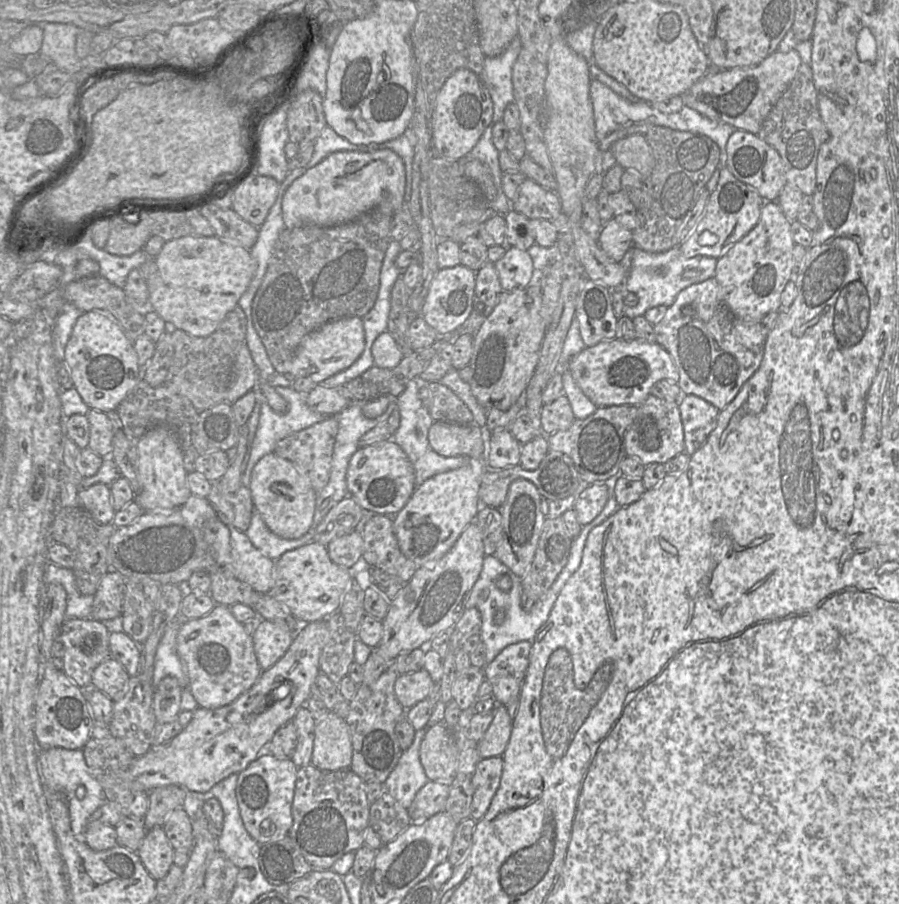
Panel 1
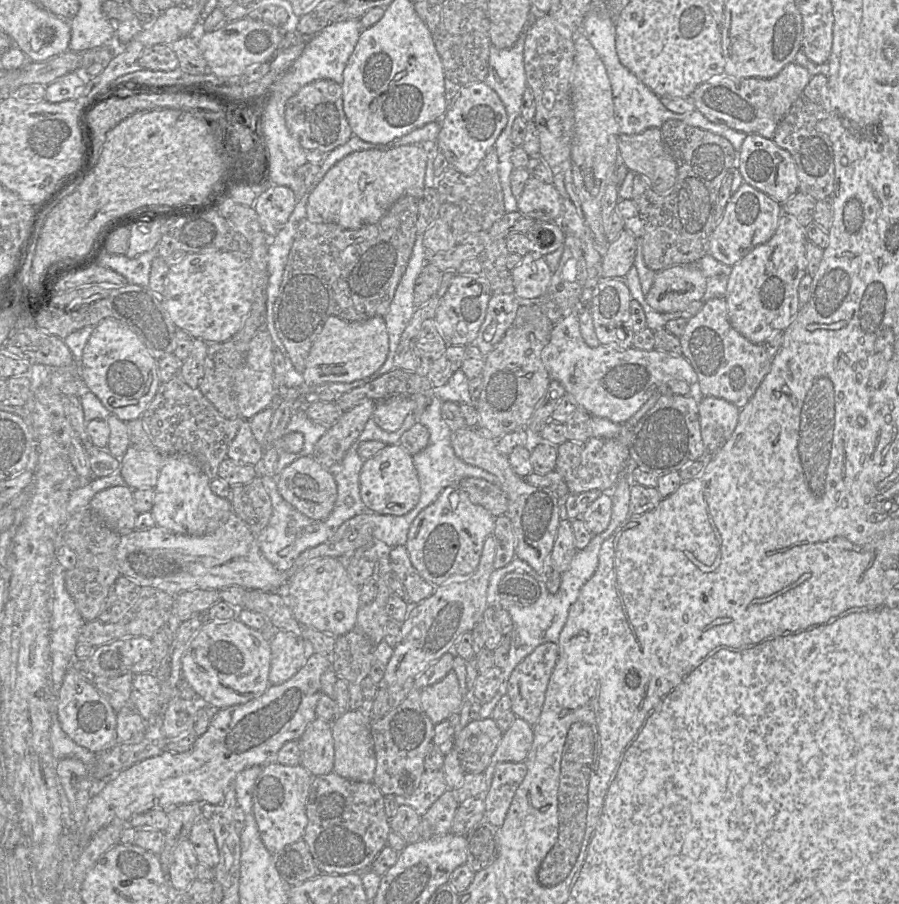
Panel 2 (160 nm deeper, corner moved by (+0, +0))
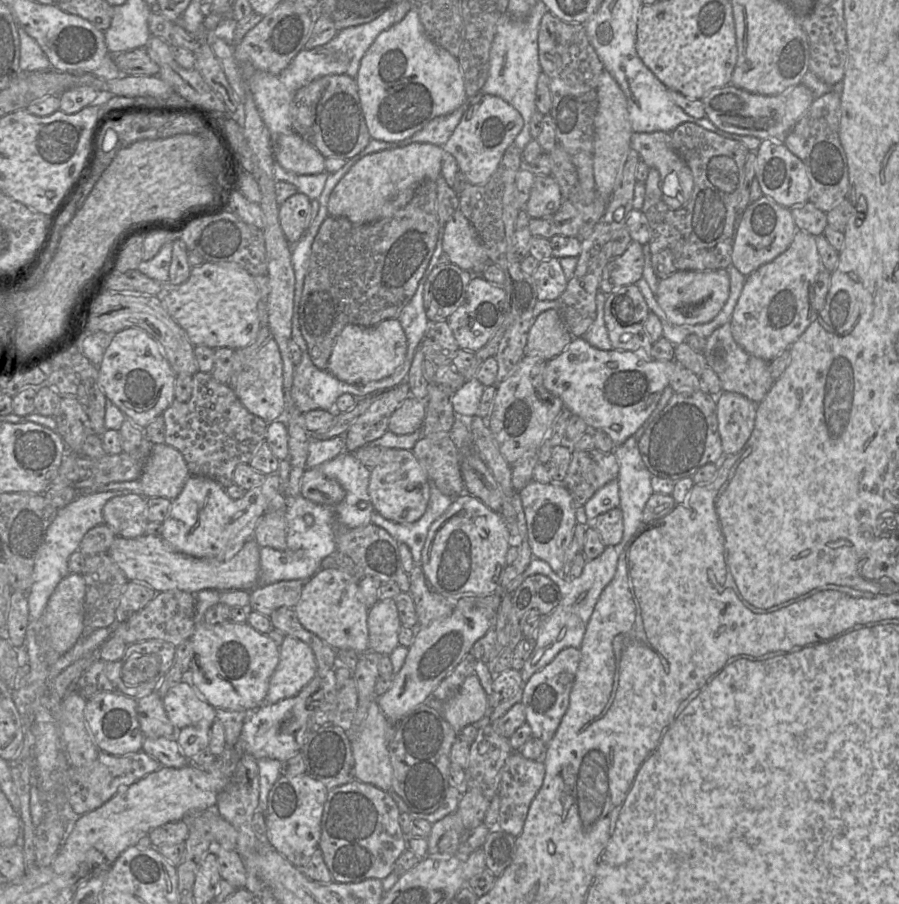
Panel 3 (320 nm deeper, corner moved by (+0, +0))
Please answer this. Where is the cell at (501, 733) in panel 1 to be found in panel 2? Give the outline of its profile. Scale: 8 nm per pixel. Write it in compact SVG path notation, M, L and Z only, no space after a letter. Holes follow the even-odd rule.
M517 717L510 728L502 734L488 767L501 762L524 762L533 739L533 727Z

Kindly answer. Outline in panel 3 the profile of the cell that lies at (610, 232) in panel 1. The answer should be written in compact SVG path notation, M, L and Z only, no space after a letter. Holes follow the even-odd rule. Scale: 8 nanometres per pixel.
M632 240L625 252L613 258L604 268L600 292L610 294L623 286L635 284L643 277L643 245Z

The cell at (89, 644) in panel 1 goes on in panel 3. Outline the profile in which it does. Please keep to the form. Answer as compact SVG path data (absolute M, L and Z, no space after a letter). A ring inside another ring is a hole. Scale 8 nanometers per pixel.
M177 665L171 666L156 691L137 699L137 717L146 737L175 738L177 729L169 720L163 707L162 698L168 690L182 681L182 672Z

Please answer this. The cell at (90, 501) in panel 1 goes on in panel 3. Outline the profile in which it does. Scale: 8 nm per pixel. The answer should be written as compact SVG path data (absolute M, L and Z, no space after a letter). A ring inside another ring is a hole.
M133 493L115 496L109 499L102 509L104 524L110 527L117 537L132 539L144 535L145 527L149 522L146 516L146 499L143 496Z

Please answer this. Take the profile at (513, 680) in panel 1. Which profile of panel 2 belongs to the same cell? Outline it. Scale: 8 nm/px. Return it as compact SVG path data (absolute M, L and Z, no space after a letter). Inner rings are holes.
M543 643L527 655L506 678L506 695L511 701L511 711L532 727L538 723L542 714L547 688L558 658L558 643Z

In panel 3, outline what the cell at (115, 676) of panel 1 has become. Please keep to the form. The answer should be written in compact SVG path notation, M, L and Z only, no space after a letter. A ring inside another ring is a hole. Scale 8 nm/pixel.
M183 680L162 698L165 712L179 730L192 725L209 725L216 720L216 709L207 703L198 689Z

